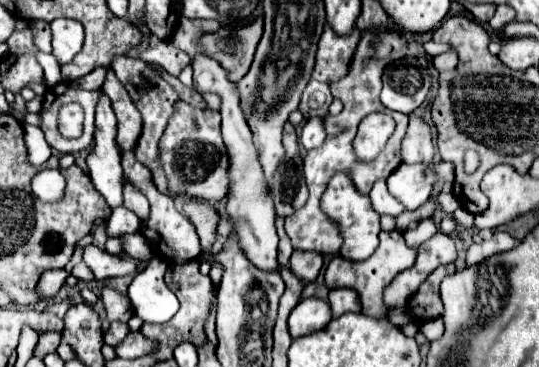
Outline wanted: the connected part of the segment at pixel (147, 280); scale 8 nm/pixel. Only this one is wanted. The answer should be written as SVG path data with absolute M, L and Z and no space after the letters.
M154 257L128 287L128 299L134 315L138 315L144 323L166 323L178 311L178 299L164 283L164 273L166 261Z

